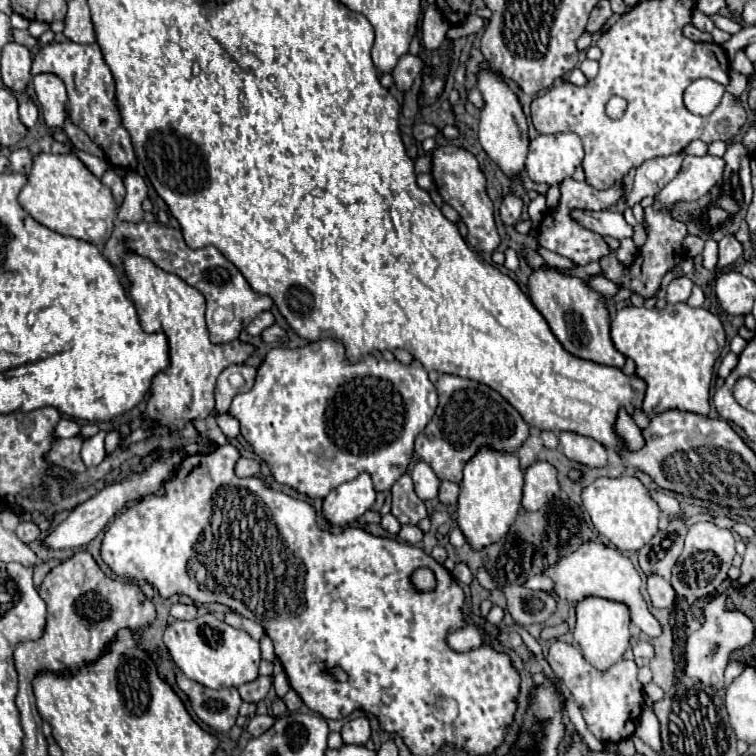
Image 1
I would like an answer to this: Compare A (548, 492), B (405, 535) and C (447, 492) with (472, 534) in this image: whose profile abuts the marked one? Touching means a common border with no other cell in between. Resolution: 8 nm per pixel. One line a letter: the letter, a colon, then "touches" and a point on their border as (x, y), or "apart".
A: touches (522, 490)
B: apart
C: touches (458, 494)

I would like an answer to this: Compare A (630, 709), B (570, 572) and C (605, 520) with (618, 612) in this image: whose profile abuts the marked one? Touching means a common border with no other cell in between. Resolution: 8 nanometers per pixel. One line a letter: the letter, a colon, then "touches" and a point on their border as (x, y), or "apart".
A: touches (592, 664)
B: touches (612, 601)
C: apart

